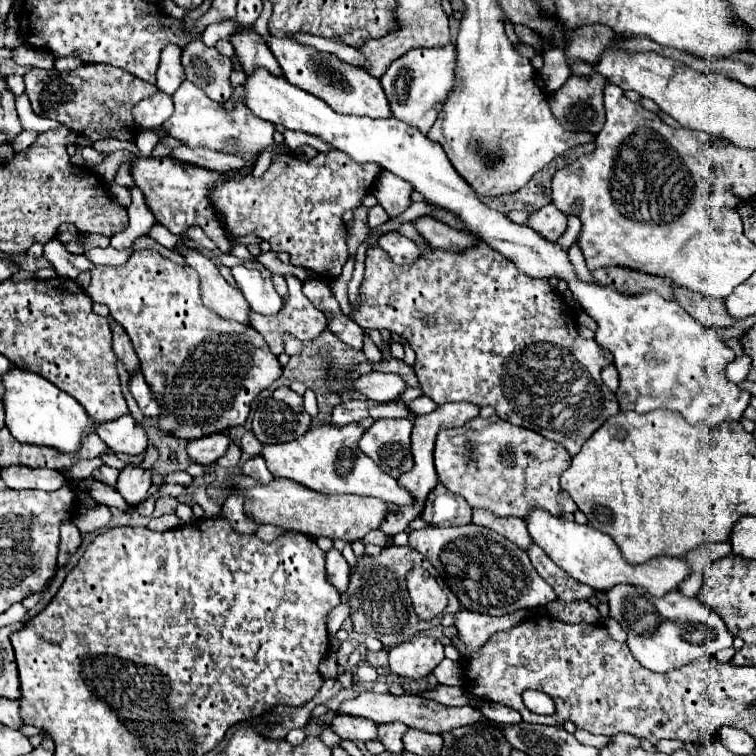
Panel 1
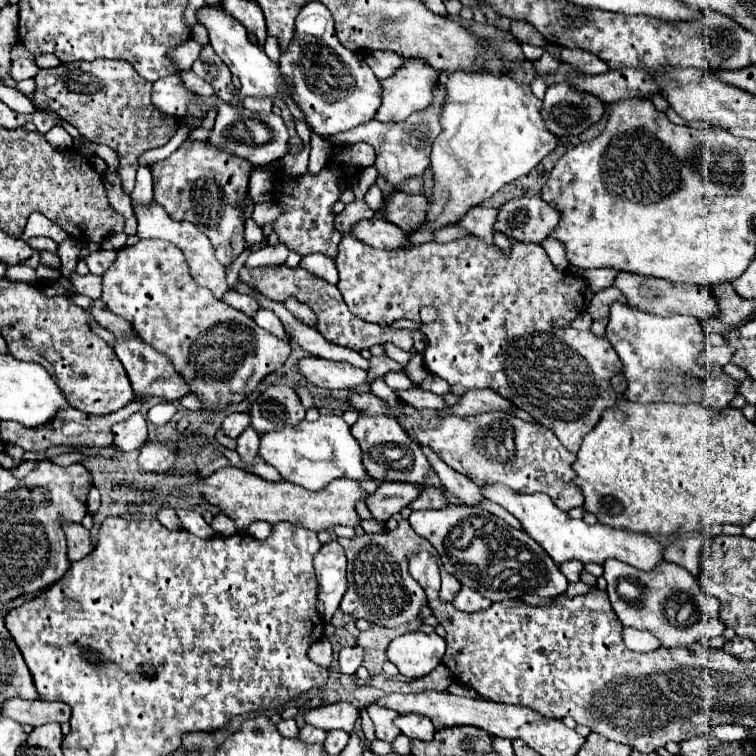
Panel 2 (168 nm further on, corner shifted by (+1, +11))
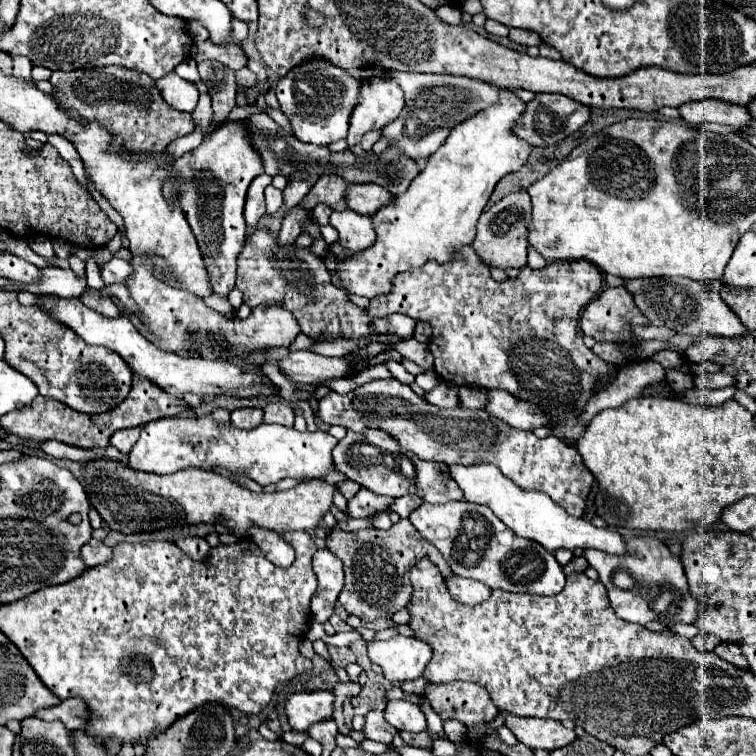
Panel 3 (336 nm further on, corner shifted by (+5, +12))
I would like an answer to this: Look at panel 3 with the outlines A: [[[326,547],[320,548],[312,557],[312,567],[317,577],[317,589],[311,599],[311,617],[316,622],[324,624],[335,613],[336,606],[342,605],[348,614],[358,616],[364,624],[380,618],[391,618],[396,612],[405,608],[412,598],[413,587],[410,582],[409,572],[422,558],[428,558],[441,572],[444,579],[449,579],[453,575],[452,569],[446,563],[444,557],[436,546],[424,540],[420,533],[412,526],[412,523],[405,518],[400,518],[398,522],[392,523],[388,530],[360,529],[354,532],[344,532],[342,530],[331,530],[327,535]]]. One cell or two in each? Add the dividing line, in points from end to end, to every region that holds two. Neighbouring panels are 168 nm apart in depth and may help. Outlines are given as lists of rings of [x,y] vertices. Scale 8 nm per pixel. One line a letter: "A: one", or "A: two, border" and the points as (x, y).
A: two, border (326, 547), (342, 563), (344, 582), (337, 596), (336, 601), (338, 603)

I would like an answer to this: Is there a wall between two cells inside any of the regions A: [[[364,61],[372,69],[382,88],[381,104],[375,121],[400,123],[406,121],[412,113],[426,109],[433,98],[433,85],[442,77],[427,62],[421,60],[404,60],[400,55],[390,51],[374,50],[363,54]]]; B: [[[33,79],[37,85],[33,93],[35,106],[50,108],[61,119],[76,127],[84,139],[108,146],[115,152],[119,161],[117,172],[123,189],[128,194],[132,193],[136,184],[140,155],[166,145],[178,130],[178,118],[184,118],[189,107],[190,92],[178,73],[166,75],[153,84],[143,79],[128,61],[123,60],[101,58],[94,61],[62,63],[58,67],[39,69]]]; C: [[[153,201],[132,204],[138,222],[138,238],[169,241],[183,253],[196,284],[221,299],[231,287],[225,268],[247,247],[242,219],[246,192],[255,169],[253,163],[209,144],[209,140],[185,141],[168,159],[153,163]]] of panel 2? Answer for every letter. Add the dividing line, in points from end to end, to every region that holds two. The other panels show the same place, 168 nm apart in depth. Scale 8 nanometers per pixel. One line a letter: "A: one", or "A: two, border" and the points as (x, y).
A: two, border (405, 60), (403, 66), (389, 76), (379, 80)
B: two, border (153, 84), (150, 95), (151, 102), (162, 112), (172, 114), (177, 119)
C: two, border (153, 200), (174, 219), (191, 222), (207, 238), (215, 256), (225, 267)

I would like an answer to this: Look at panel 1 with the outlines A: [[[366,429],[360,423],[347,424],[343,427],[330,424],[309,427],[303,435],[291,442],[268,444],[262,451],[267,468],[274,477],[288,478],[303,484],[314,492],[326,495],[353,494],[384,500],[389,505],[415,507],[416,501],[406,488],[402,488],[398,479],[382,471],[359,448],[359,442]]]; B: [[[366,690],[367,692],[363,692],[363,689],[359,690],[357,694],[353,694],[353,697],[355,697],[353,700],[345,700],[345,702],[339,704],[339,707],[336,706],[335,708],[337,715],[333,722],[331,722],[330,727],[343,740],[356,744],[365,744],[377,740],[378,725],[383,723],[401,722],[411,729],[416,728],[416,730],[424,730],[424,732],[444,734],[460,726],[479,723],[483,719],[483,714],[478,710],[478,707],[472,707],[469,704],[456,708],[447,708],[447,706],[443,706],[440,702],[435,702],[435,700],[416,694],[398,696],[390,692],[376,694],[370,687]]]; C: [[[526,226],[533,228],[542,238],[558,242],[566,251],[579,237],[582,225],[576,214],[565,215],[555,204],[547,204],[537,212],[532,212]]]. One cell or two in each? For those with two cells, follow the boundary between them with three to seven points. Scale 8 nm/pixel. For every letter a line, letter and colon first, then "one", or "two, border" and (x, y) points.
A: one
B: two, border (337, 714), (344, 713), (365, 717), (377, 725)
C: two, border (568, 215), (566, 228), (558, 240)

